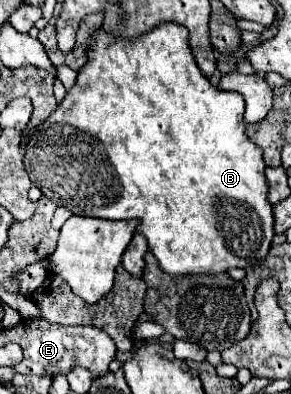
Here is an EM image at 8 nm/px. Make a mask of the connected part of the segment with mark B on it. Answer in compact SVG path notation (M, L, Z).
M160 23L152 31L142 33L134 39L124 39L104 31L102 27L92 35L90 45L86 47L86 63L78 71L74 87L66 93L64 101L56 111L38 127L38 131L28 139L24 153L24 167L30 175L32 185L36 185L44 197L50 197L58 207L70 209L74 215L82 217L102 217L102 219L140 219L138 231L146 237L150 251L160 263L160 269L170 275L190 275L190 273L220 273L230 267L252 267L260 263L272 245L274 237L274 217L272 205L268 203L268 185L264 179L264 161L260 147L256 147L246 137L244 127L244 99L240 93L230 93L214 87L208 77L200 71L190 43L188 29L178 23Z

